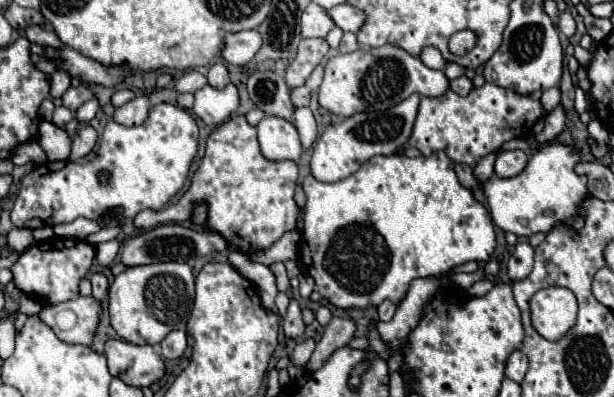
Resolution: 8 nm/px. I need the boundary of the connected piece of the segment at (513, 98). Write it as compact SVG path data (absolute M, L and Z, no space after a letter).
M484 83L482 87L472 89L466 97L446 91L440 97L422 97L408 145L416 147L424 157L430 157L434 151L444 151L452 163L476 167L482 157L496 151L506 141L528 135L540 117L540 101L498 85Z

